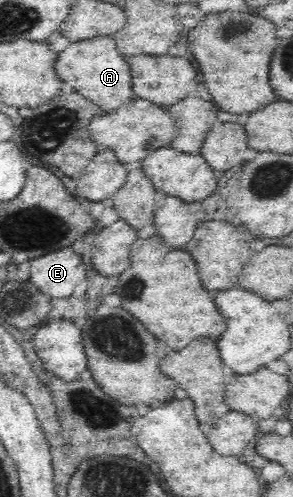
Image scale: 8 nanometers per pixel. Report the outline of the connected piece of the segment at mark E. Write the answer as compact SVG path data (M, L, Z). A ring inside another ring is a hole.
M71 246L46 253L29 262L29 281L33 282L41 290L41 293L51 298L69 297L75 291L77 284L80 284L87 277L87 268L81 254L75 253Z

